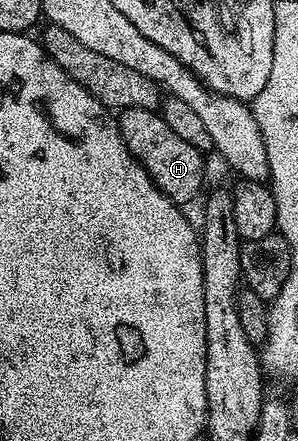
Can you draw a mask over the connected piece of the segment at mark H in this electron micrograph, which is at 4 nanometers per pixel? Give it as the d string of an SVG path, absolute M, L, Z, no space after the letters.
M125 109L119 114L118 124L120 134L130 151L130 155L139 164L148 170L150 179L159 189L162 190L171 201L177 205L187 206L187 201L192 201L196 197L196 192L204 185L204 157L197 146L186 143L166 127L163 116L159 112L150 109Z

